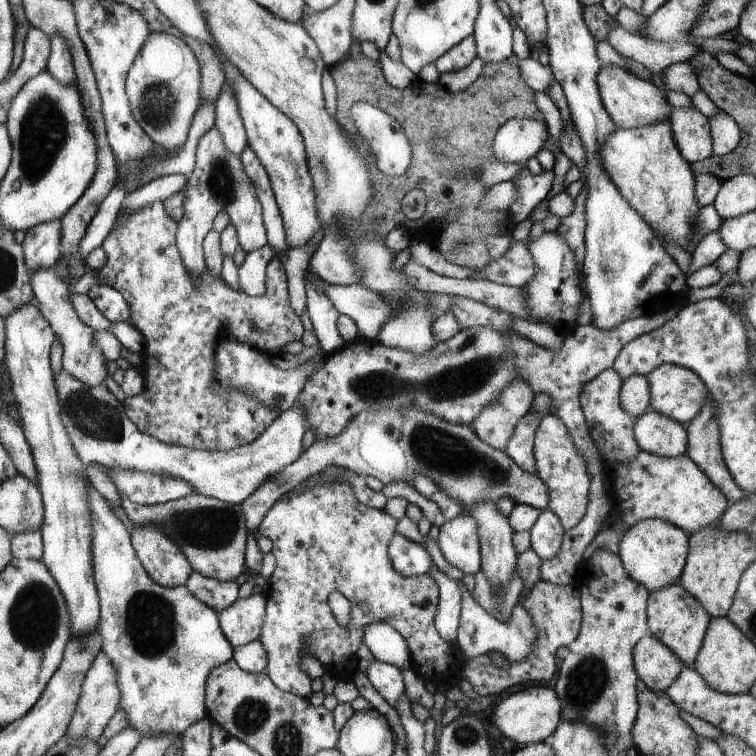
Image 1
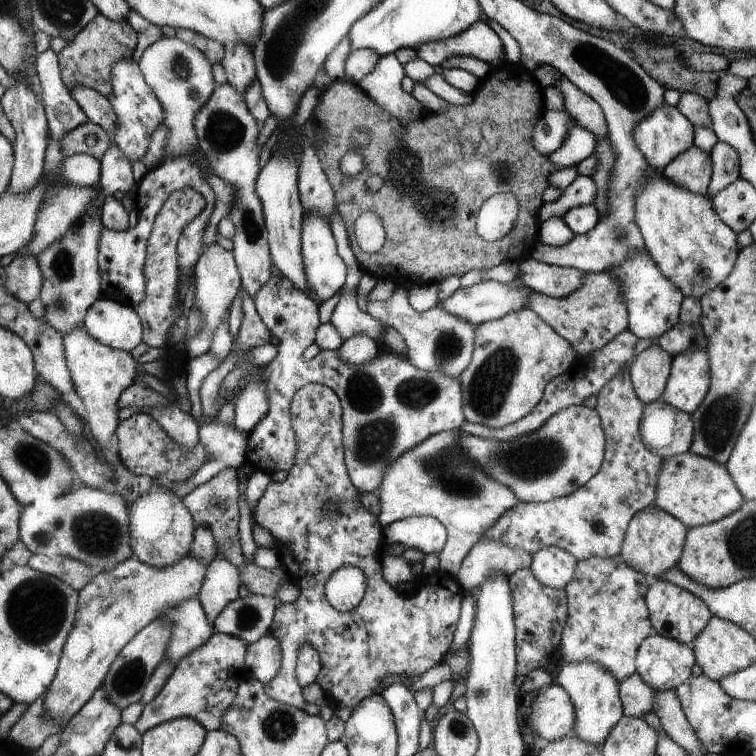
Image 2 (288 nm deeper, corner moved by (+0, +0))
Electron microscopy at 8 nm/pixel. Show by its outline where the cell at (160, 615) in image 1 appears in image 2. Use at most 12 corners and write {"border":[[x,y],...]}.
{"border":[[199,592],[169,604],[165,662],[173,670],[217,634]]}

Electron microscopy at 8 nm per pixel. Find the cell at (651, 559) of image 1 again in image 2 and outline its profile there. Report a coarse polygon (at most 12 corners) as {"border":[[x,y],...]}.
{"border":[[655,506],[629,520],[619,556],[663,580],[689,530]]}

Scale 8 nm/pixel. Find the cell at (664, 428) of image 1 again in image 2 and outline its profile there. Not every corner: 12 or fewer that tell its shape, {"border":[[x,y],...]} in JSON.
{"border":[[643,406],[639,440],[659,460],[689,452],[691,416]]}

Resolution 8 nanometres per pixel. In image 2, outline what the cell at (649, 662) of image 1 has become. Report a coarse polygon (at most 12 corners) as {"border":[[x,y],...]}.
{"border":[[649,634],[635,674],[653,692],[677,690],[691,646]]}

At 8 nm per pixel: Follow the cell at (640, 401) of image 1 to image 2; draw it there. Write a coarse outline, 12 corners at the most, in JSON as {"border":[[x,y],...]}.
{"border":[[657,344],[635,356],[629,378],[643,406],[661,398],[673,358]]}

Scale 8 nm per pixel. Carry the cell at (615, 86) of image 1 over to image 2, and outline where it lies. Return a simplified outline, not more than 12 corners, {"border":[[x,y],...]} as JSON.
{"border":[[661,102],[633,124],[635,148],[657,170],[693,144],[695,126]]}

